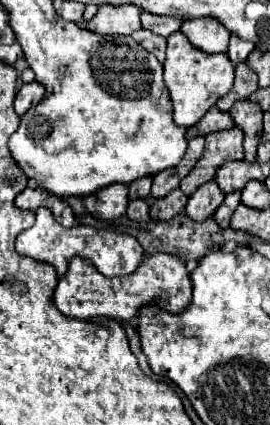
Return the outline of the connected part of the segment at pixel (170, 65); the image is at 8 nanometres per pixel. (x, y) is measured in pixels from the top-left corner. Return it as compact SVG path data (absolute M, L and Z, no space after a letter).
M181 31L173 33L167 39L167 59L163 63L163 69L165 85L173 101L173 121L179 127L193 127L223 95L227 95L233 89L235 67L229 61L229 57L225 57L225 53L201 53L197 47L189 45L189 39Z

